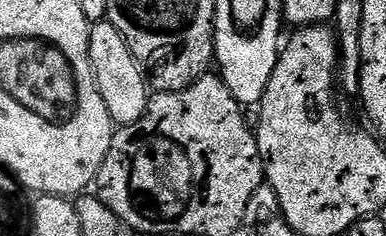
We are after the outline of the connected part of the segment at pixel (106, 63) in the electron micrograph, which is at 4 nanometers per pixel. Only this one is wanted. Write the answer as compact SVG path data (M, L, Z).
M108 19L90 24L90 60L96 86L115 125L131 125L143 116L150 94L138 63L123 36Z

